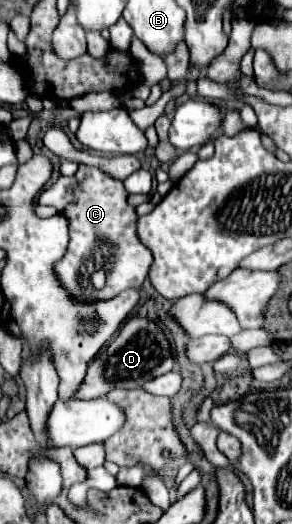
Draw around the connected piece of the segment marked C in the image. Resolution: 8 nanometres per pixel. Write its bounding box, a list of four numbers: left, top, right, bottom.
[39,165,153,301]

